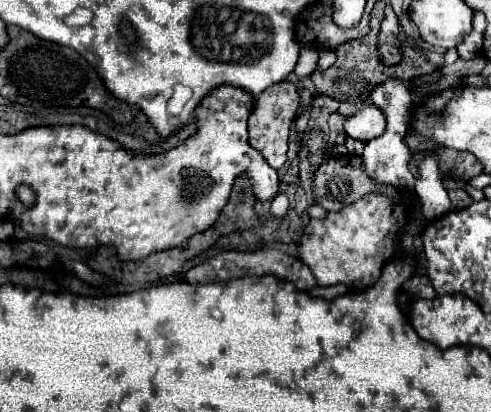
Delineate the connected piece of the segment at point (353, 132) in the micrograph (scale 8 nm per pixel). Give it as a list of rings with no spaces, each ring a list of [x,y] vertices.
[[[365,104],[359,114],[345,120],[343,130],[353,140],[369,142],[385,132],[385,116],[383,116],[383,112],[375,110],[373,104]]]

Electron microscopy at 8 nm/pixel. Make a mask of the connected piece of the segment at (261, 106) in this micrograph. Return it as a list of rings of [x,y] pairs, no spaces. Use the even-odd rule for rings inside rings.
[[[289,80],[269,86],[261,96],[255,98],[255,110],[249,116],[249,144],[263,154],[263,158],[269,162],[271,168],[279,170],[287,160],[287,142],[289,142],[289,130],[291,122],[297,116],[297,110],[301,106],[301,98],[297,92],[297,86]]]

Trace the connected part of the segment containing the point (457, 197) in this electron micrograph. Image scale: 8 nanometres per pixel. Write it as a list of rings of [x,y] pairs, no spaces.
[[[449,190],[448,194],[452,210],[465,208],[473,202],[473,199],[467,196],[463,190]]]

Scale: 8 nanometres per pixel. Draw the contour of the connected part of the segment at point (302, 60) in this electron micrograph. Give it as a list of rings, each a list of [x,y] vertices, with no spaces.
[[[301,48],[299,62],[295,66],[295,76],[299,76],[299,78],[311,76],[317,68],[317,60],[319,60],[319,52],[315,48]]]

